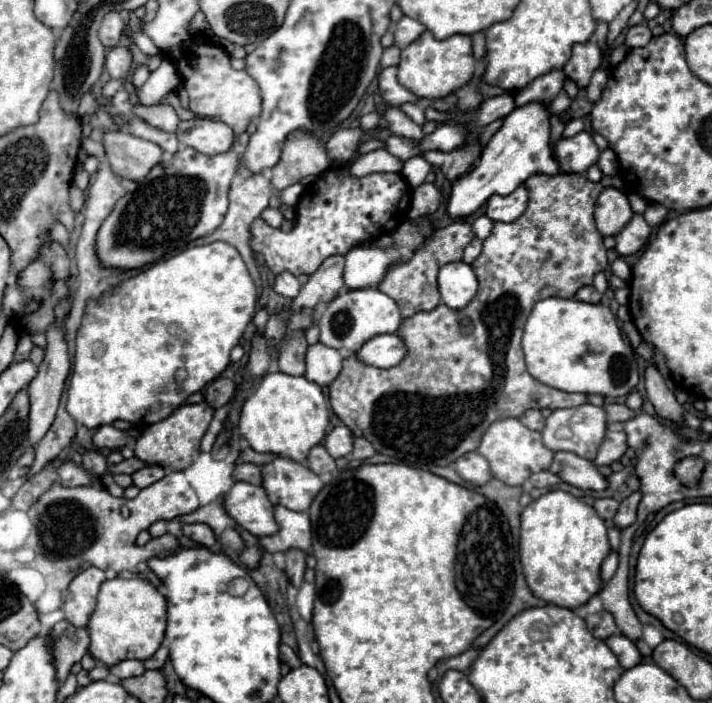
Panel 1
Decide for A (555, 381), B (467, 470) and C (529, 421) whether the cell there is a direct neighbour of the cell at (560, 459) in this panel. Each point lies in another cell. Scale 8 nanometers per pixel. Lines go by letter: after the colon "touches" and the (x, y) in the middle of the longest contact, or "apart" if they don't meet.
A: apart
B: apart
C: apart

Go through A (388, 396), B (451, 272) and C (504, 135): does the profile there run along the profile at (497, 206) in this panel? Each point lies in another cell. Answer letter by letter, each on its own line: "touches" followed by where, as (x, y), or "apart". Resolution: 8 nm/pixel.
A: touches (522, 213)
B: apart
C: touches (505, 194)

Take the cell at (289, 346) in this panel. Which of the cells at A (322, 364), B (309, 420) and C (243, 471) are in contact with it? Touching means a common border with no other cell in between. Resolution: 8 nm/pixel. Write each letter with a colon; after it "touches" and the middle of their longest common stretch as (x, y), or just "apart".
A: touches (304, 360)
B: touches (286, 372)
C: apart

